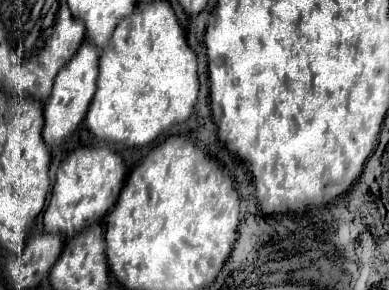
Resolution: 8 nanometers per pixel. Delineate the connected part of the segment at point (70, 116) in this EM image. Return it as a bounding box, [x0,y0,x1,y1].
[42,40,100,146]

